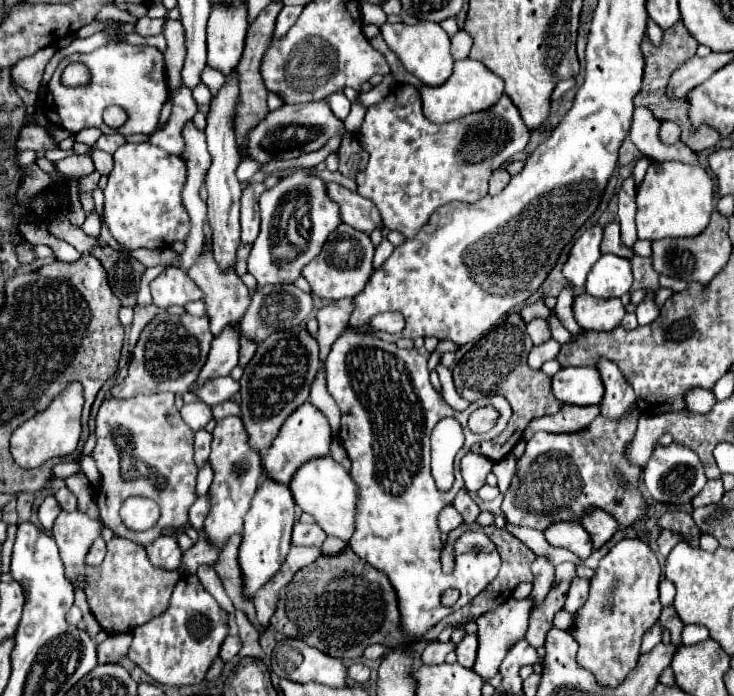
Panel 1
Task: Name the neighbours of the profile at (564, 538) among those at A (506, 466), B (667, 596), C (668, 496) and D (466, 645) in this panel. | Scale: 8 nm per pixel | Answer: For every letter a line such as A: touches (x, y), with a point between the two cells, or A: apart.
A: apart
B: apart
C: apart
D: apart

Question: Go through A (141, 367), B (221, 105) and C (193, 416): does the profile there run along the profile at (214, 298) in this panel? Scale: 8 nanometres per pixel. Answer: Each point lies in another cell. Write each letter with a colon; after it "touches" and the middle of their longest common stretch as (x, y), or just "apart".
A: touches (209, 325)
B: touches (216, 261)
C: apart

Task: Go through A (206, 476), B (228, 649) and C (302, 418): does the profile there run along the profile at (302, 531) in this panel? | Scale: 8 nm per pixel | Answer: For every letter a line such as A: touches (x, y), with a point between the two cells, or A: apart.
A: apart
B: apart
C: apart

